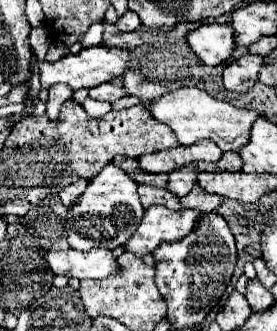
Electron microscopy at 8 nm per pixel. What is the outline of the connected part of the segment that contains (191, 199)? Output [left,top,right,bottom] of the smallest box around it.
[182,184,224,212]

